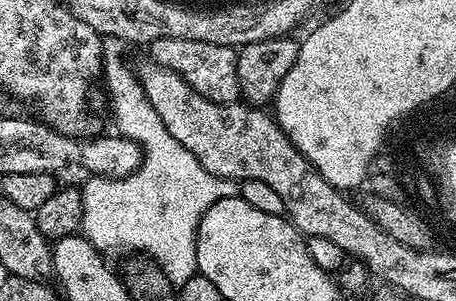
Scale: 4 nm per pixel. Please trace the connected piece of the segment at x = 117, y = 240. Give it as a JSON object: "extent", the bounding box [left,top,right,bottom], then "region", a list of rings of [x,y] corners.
{"extent":[80,35,240,285],"region":[[[111,35],[105,36],[104,80],[106,79],[106,91],[110,94],[110,107],[114,110],[115,121],[118,122],[117,134],[131,139],[141,147],[142,163],[130,176],[124,176],[122,179],[90,177],[87,178],[86,184],[81,184],[84,217],[80,231],[96,250],[103,253],[138,251],[134,253],[149,257],[161,267],[171,283],[181,285],[193,275],[199,274],[196,241],[198,226],[204,213],[208,213],[208,209],[212,209],[216,201],[235,198],[239,194],[240,187],[235,180],[208,173],[208,169],[204,169],[204,165],[200,165],[200,161],[196,161],[196,157],[192,157],[192,153],[188,153],[188,149],[184,149],[184,145],[180,145],[180,141],[172,137],[172,133],[164,127],[160,113],[156,113],[152,101],[148,101],[135,68],[126,64],[126,51],[128,44],[123,39]]]}

